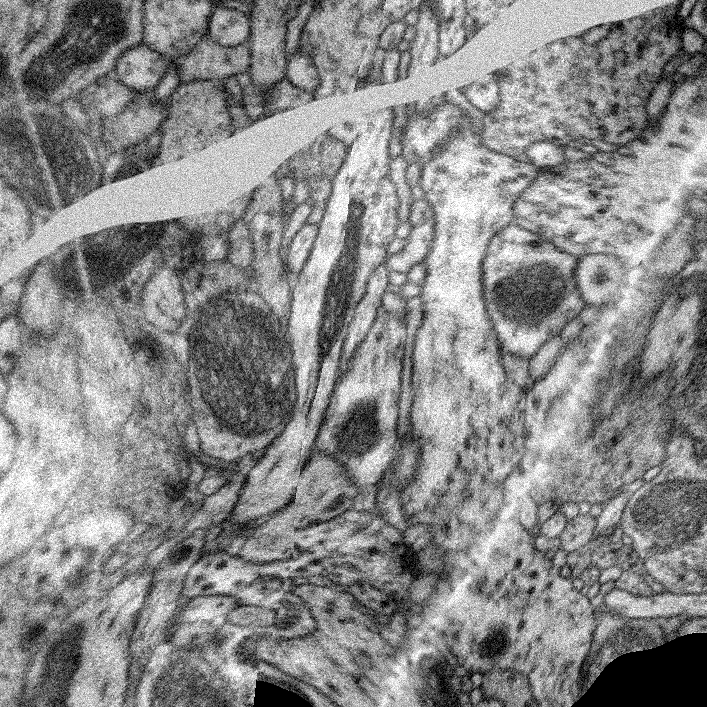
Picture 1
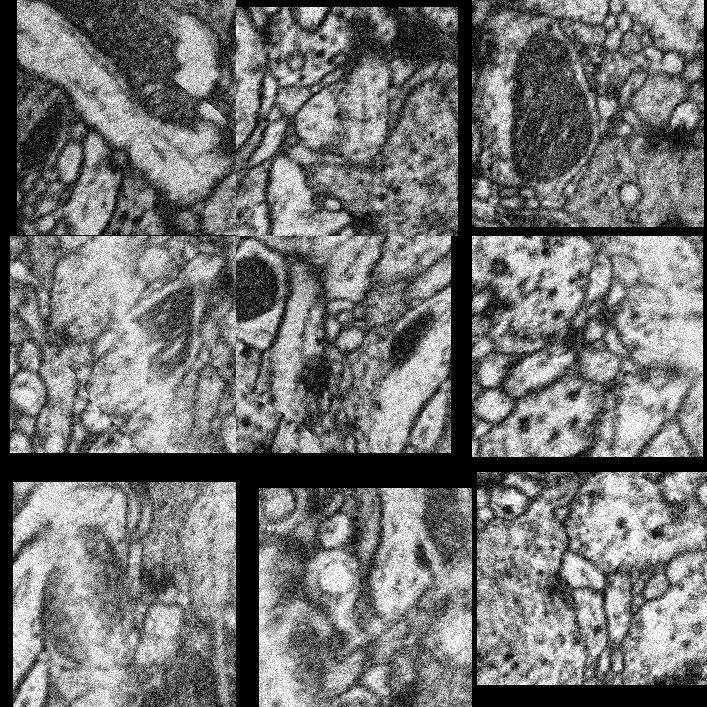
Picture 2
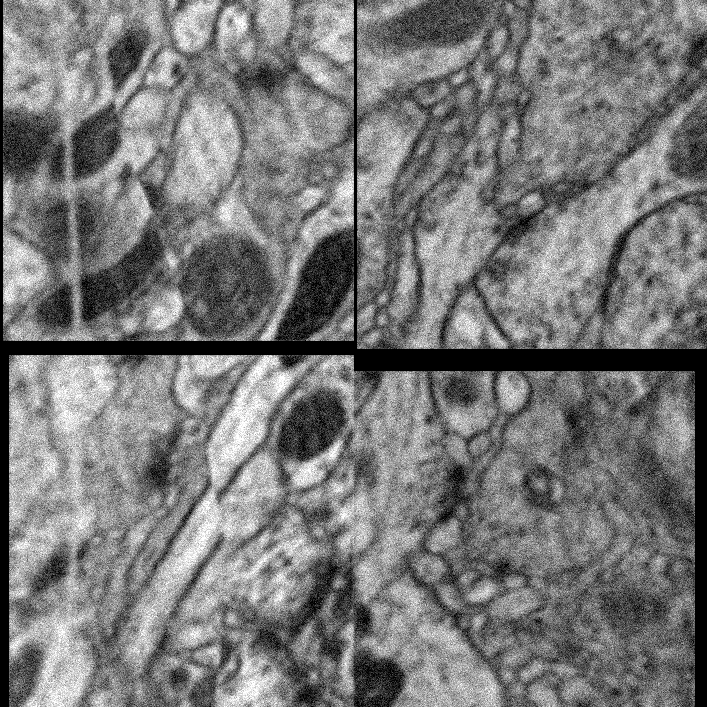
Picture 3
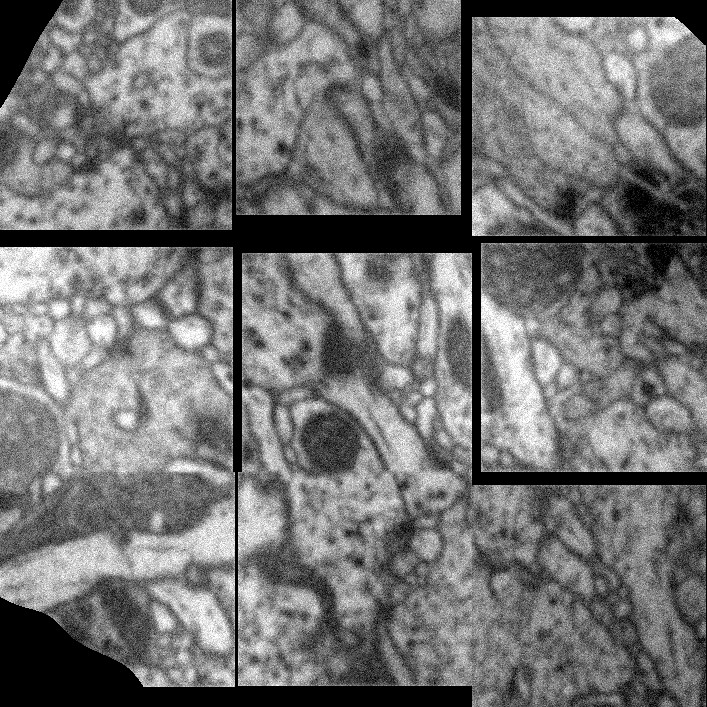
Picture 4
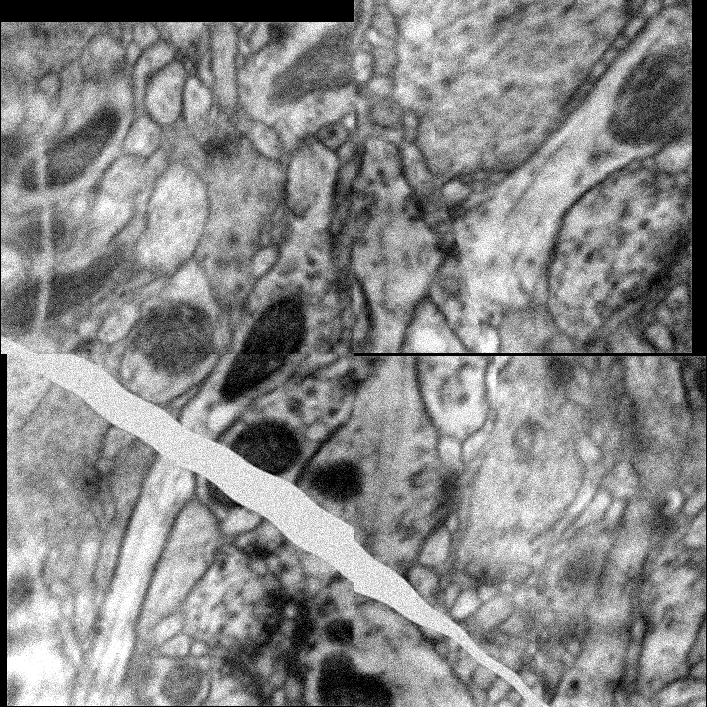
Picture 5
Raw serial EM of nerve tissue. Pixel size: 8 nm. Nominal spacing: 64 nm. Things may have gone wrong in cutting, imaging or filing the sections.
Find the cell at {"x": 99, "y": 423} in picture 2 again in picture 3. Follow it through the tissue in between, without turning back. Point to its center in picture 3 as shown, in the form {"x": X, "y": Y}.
{"x": 234, "y": 25}

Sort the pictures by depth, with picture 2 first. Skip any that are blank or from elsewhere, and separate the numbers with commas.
2, 4, 1, 3, 5

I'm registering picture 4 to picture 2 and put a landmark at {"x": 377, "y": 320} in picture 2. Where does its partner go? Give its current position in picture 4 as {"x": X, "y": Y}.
{"x": 430, "y": 377}

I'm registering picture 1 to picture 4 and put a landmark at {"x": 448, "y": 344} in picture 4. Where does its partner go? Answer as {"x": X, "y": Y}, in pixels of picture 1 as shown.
{"x": 342, "y": 314}

